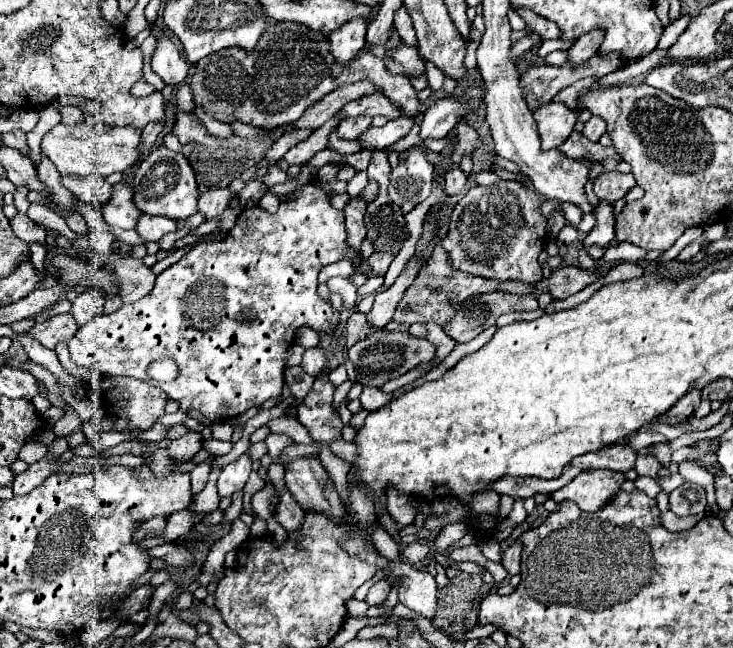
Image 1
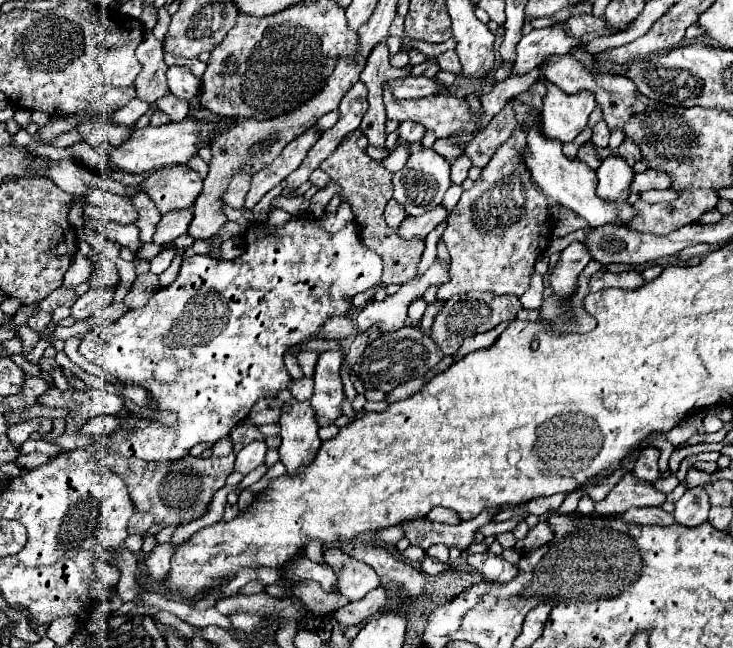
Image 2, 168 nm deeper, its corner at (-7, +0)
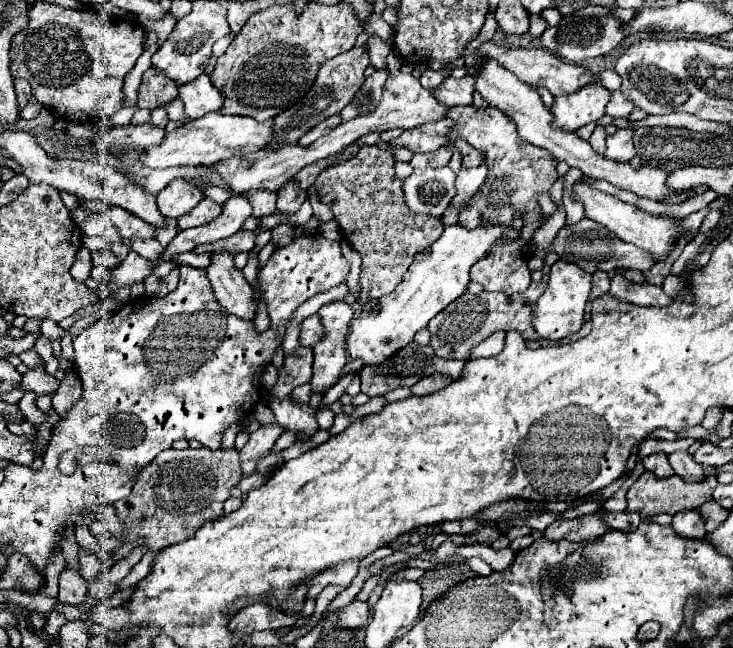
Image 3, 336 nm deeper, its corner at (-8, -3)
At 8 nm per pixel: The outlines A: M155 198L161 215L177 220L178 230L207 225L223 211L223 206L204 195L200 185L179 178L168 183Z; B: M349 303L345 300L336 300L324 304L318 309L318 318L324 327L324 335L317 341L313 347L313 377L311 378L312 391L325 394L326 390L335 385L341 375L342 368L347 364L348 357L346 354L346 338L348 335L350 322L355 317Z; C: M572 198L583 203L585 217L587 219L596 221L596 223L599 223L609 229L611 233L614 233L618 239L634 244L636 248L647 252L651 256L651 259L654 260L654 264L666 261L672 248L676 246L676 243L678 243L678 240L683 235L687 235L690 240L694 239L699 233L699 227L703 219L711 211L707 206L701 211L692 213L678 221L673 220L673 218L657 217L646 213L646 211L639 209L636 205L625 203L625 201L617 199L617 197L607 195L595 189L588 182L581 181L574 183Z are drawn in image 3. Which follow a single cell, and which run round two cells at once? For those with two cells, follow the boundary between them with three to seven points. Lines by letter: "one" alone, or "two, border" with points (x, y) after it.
A: two, border (205, 196), (185, 214), (176, 219)
B: one
C: one

